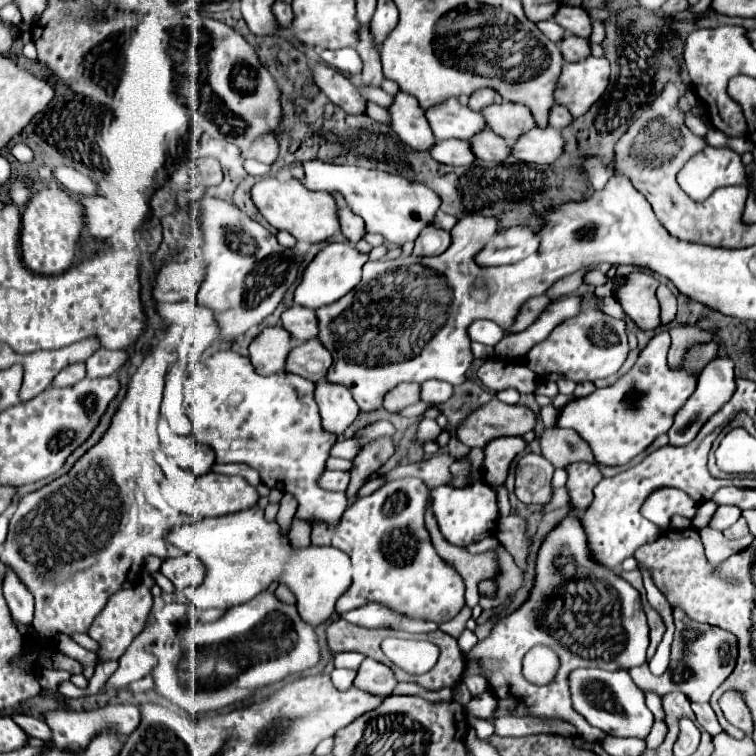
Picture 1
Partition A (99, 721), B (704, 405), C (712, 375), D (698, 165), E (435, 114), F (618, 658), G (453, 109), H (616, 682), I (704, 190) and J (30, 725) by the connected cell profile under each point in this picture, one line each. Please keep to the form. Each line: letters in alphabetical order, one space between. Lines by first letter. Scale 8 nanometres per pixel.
A
B C
D I
E G
F
H
J

